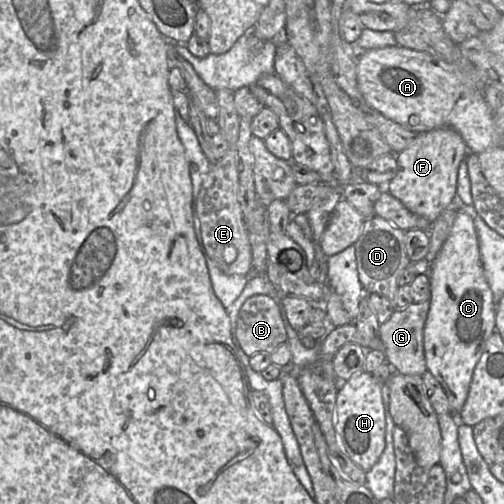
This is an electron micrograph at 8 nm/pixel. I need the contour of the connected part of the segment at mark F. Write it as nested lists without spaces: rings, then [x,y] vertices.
[[[439,127],[419,133],[413,142],[396,154],[397,172],[394,178],[382,187],[411,212],[433,223],[446,209],[456,203],[457,177],[461,162],[473,153],[467,148],[462,136],[452,128]]]

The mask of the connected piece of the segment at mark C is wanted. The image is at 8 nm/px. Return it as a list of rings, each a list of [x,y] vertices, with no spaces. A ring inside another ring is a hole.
[[[464,209],[457,212],[447,239],[431,262],[428,276],[430,309],[424,326],[426,366],[445,390],[451,413],[458,416],[485,343],[496,331],[497,309],[484,274],[474,218]]]

